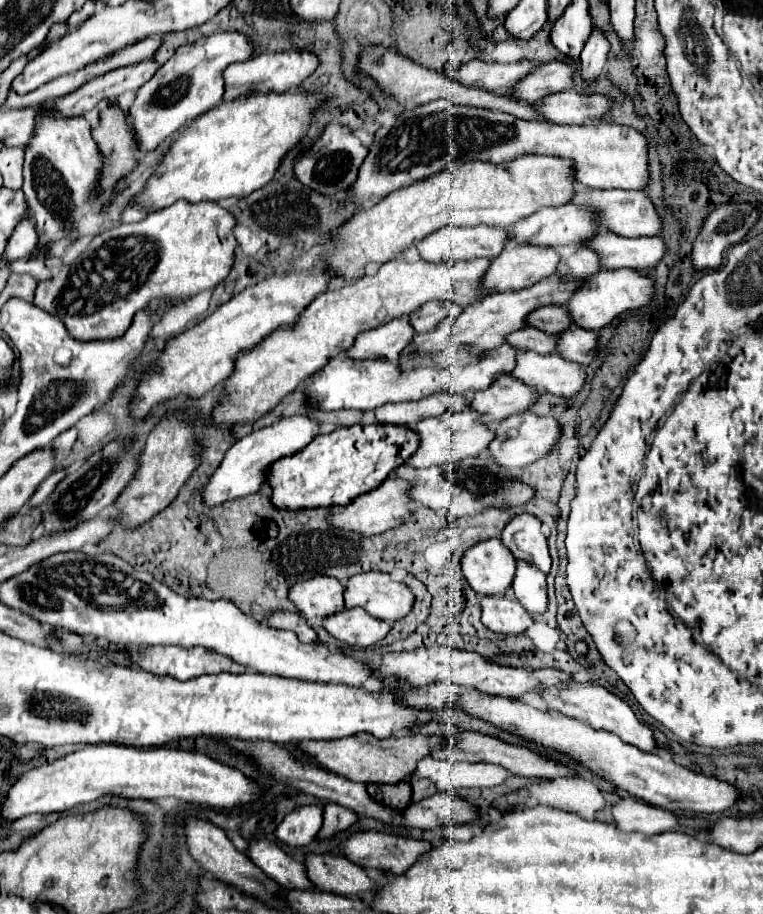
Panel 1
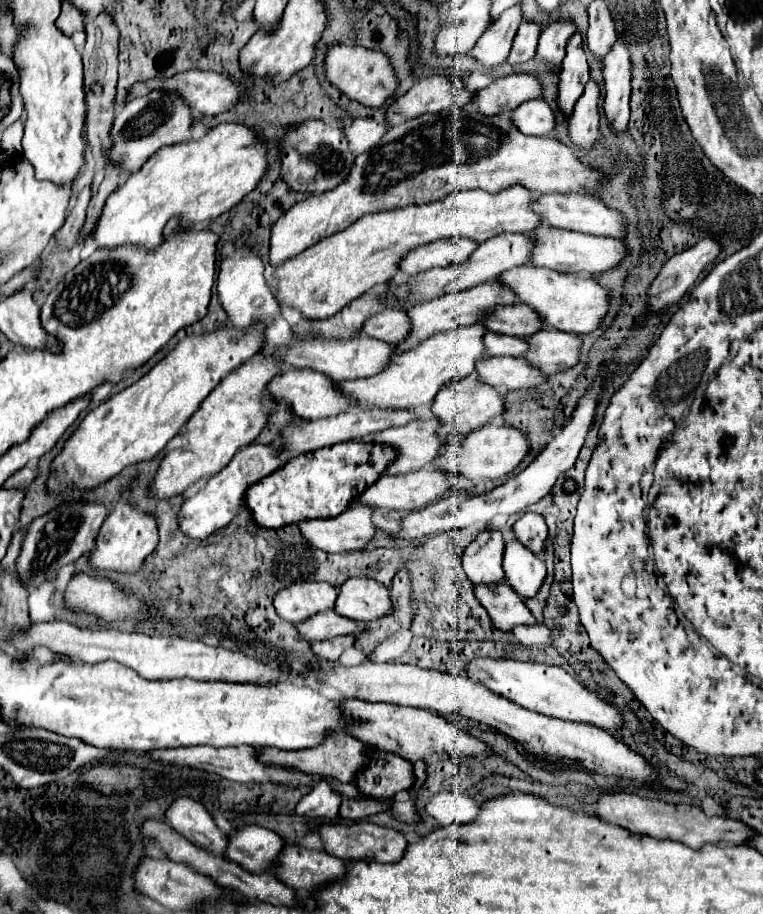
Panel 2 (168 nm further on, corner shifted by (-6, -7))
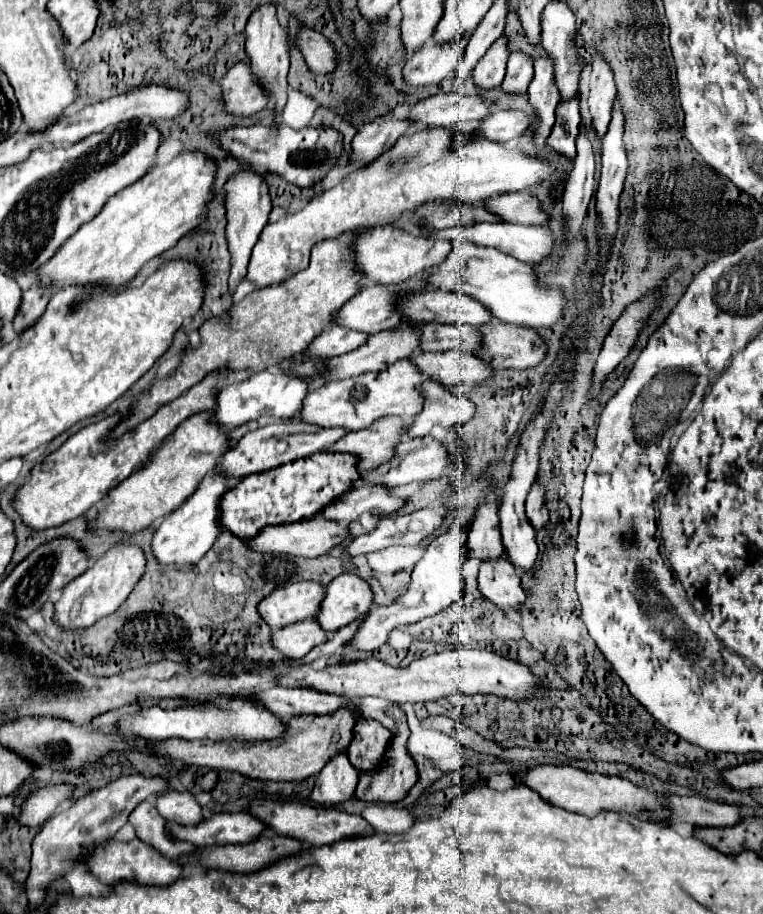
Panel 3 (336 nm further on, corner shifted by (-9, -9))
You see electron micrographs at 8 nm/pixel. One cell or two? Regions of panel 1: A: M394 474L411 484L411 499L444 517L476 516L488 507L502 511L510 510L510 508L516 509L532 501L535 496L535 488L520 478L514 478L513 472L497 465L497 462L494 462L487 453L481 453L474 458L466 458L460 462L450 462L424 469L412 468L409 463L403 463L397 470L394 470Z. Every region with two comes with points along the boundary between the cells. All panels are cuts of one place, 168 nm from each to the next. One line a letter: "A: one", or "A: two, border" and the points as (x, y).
A: one

